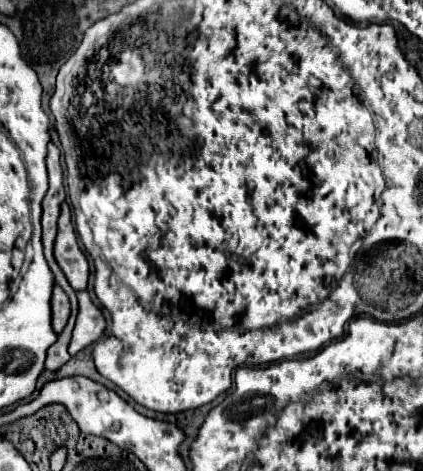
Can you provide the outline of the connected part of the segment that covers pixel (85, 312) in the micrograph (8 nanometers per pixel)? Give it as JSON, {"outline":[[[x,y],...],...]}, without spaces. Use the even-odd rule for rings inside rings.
{"outline":[[[77,292],[77,300],[79,300],[79,314],[77,314],[73,336],[69,342],[71,356],[75,356],[79,350],[89,346],[91,342],[99,340],[105,330],[105,318],[103,318],[101,310],[91,302],[89,294]]]}

